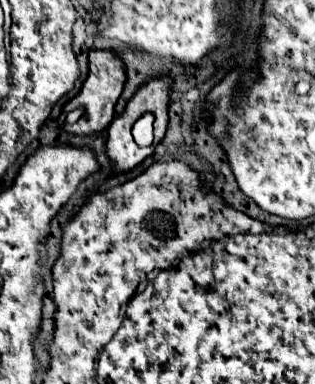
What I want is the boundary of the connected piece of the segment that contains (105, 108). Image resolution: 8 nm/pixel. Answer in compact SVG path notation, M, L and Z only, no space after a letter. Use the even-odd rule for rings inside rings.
M90 51L88 59L90 59L90 73L88 73L88 79L82 85L82 91L70 103L64 105L62 115L58 117L60 129L66 131L66 133L74 133L74 135L94 135L94 133L104 131L110 125L110 121L114 119L114 105L116 105L118 97L122 95L122 87L124 87L124 81L126 81L122 61L112 51ZM78 107L84 109L82 117L76 123L66 125L68 113L72 113Z

